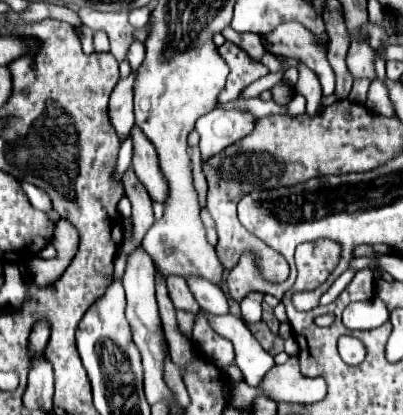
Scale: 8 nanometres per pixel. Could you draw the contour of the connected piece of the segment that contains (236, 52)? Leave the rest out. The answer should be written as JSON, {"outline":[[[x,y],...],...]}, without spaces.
{"outline":[[[225,42],[221,48],[219,48],[219,54],[223,56],[223,60],[229,64],[231,68],[231,74],[227,78],[227,86],[223,88],[223,92],[219,94],[219,104],[225,104],[225,102],[231,102],[235,100],[241,90],[245,86],[249,86],[251,82],[255,82],[257,78],[269,74],[269,70],[255,62],[253,58],[249,58],[239,46],[235,46],[233,42]]]}

